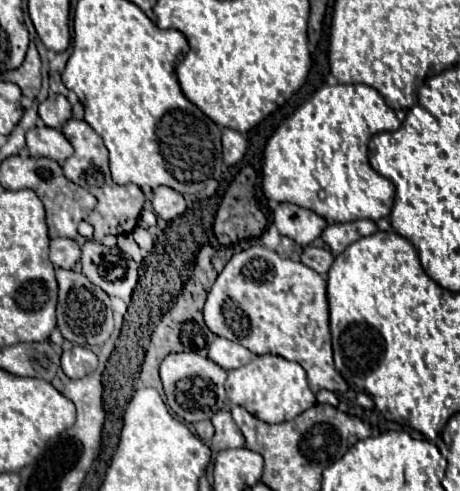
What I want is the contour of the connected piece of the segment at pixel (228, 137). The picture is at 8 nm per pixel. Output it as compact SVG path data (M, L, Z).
M224 129L222 131L222 153L224 153L226 165L236 165L246 153L246 139L234 129Z

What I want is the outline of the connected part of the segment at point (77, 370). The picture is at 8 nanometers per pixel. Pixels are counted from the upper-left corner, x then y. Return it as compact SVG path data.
M74 345L62 353L62 369L70 379L82 379L98 367L98 359L90 349Z

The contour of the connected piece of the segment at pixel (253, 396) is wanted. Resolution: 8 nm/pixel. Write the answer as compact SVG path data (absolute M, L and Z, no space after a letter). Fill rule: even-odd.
M256 355L248 365L230 371L226 379L226 393L234 405L244 407L248 413L266 423L290 421L316 403L316 397L306 383L306 371L298 363L276 355Z

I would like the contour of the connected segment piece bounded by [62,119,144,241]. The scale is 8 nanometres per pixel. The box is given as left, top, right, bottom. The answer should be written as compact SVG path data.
M70 119L62 127L62 135L72 143L74 155L64 161L62 169L64 175L92 193L98 199L98 205L90 211L86 221L94 227L94 241L100 241L104 235L124 235L132 233L136 227L136 221L140 217L142 205L144 205L144 193L136 185L116 185L108 171L108 151L102 143L102 139L96 135L96 131L86 121Z

